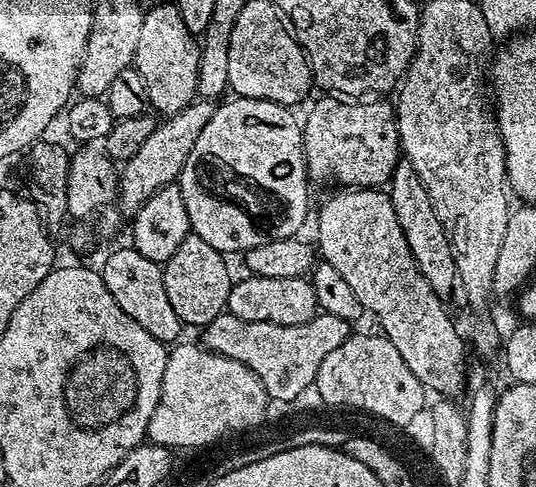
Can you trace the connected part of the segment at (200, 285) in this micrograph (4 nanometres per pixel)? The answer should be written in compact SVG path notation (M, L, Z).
M190 233L175 249L175 253L163 264L163 285L167 288L167 297L186 328L203 329L215 317L219 317L229 306L229 294L233 288L234 276L229 276L226 256L211 249L203 237Z

